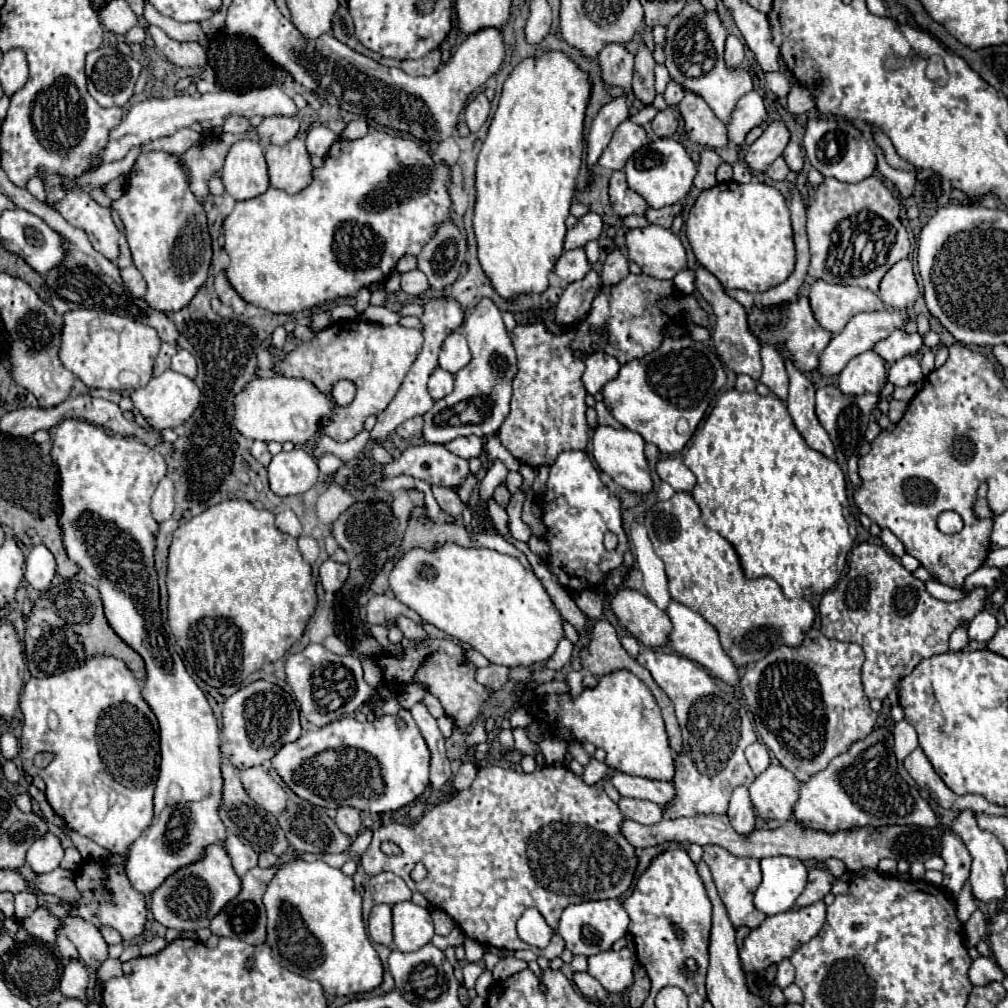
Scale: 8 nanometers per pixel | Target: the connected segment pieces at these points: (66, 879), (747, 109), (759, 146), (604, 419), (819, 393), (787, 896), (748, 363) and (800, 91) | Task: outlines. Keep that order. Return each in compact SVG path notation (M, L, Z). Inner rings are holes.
M56 868L52 874L48 872L48 874L36 876L36 880L30 886L34 890L54 894L60 900L64 900L66 904L72 904L72 906L78 906L80 900L82 900L82 894L74 884L74 874L70 870L64 870L64 868Z
M748 92L744 94L734 110L732 110L732 120L726 124L728 128L728 138L736 144L744 144L746 134L754 128L760 126L766 118L766 104L758 92Z
M782 120L772 122L770 126L766 126L762 136L748 146L748 150L744 154L746 166L754 172L766 172L770 168L770 164L778 156L782 156L788 142L790 142L790 132L788 132L786 124Z
M596 402L596 412L598 412L598 424L606 424L606 426L612 426L613 428L621 427L612 414L608 412L604 402Z
M826 386L826 388L816 390L816 416L818 416L820 424L824 426L824 430L828 432L836 450L842 450L842 454L846 458L860 454L860 450L864 446L864 434L866 434L868 422L870 422L870 412L872 412L876 400L878 398L874 394L846 396L836 386Z
M772 856L760 860L762 882L754 892L754 906L766 916L774 916L792 908L802 894L808 878L804 862L788 856Z
M696 266L694 270L696 274L696 280L694 280L694 286L696 286L696 292L712 304L712 310L714 310L714 316L716 316L716 324L714 324L714 330L712 330L712 340L714 340L714 346L716 346L716 352L718 356L722 358L722 362L726 364L726 368L730 368L732 372L736 374L746 374L750 376L752 380L760 380L760 374L762 374L762 362L760 362L760 344L756 340L756 336L748 330L748 324L746 324L746 310L744 306L740 306L736 300L728 298L720 286L720 282L716 282L716 278L712 278L712 274L708 274L708 270L704 266Z
M794 86L790 92L790 100L788 100L790 114L804 114L804 112L810 112L812 108L814 108L812 92L808 88Z

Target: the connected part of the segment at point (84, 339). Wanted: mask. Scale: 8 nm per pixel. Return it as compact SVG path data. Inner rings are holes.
M78 308L64 314L60 360L88 388L106 388L116 392L136 390L150 382L160 344L162 342L152 326L118 314Z

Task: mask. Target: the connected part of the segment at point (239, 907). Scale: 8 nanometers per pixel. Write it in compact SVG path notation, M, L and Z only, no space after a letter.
M252 868L242 876L242 890L236 898L232 898L210 922L210 930L216 936L228 936L228 938L238 938L246 944L264 944L266 940L266 914L264 914L264 904L262 904L262 894L272 880L272 874L276 874L276 868Z

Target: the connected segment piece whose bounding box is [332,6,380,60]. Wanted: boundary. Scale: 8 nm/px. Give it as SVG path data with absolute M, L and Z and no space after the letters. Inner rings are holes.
M338 6L338 10L336 10L336 14L334 14L334 18L332 18L332 34L334 34L340 42L344 42L346 46L350 46L352 50L356 50L356 52L360 52L360 54L364 54L364 56L368 56L368 58L372 58L372 60L380 60L380 56L378 56L376 52L368 50L366 46L362 46L362 44L356 40L356 36L354 36L354 24L352 24L352 18L350 18L346 6Z

